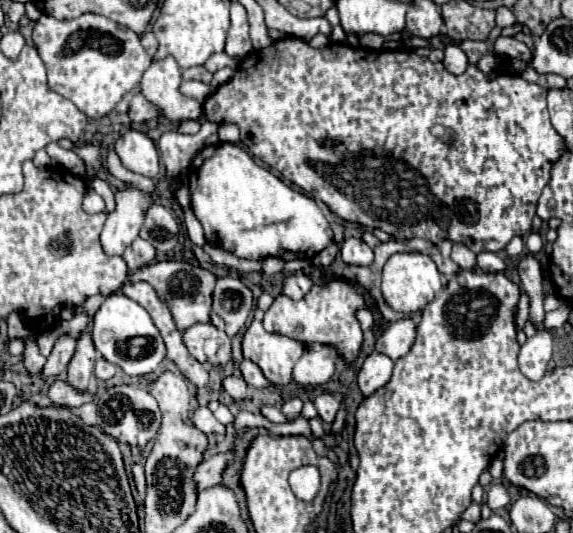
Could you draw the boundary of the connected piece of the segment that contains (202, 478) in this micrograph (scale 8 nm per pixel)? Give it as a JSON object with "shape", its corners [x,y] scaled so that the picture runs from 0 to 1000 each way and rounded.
{"shape":[[[398,844],[391,852],[377,852],[366,863],[356,863],[349,871],[349,878],[342,882],[342,912],[346,919],[377,912],[387,904],[387,889],[391,882],[408,867],[408,848]]]}

